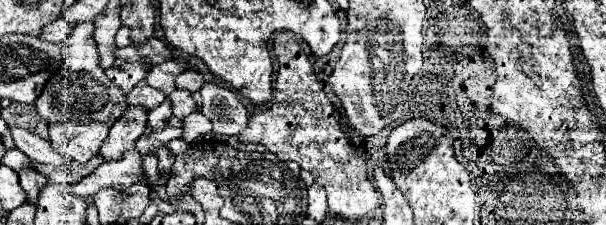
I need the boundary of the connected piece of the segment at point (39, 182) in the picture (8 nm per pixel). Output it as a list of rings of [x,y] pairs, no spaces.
[[[28,166],[28,168],[22,168],[22,170],[18,172],[18,178],[20,178],[20,186],[22,186],[22,190],[28,194],[28,202],[36,204],[42,186],[46,186],[46,182],[48,182],[46,176],[42,176],[40,172],[36,172],[34,168]]]

